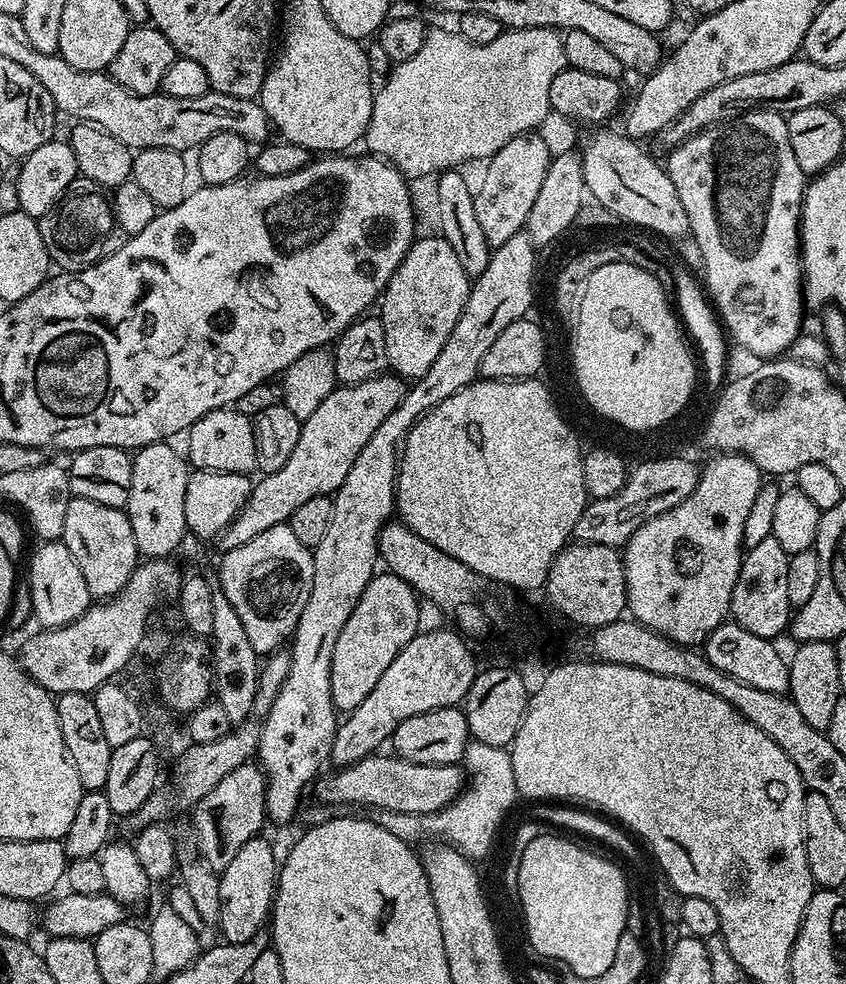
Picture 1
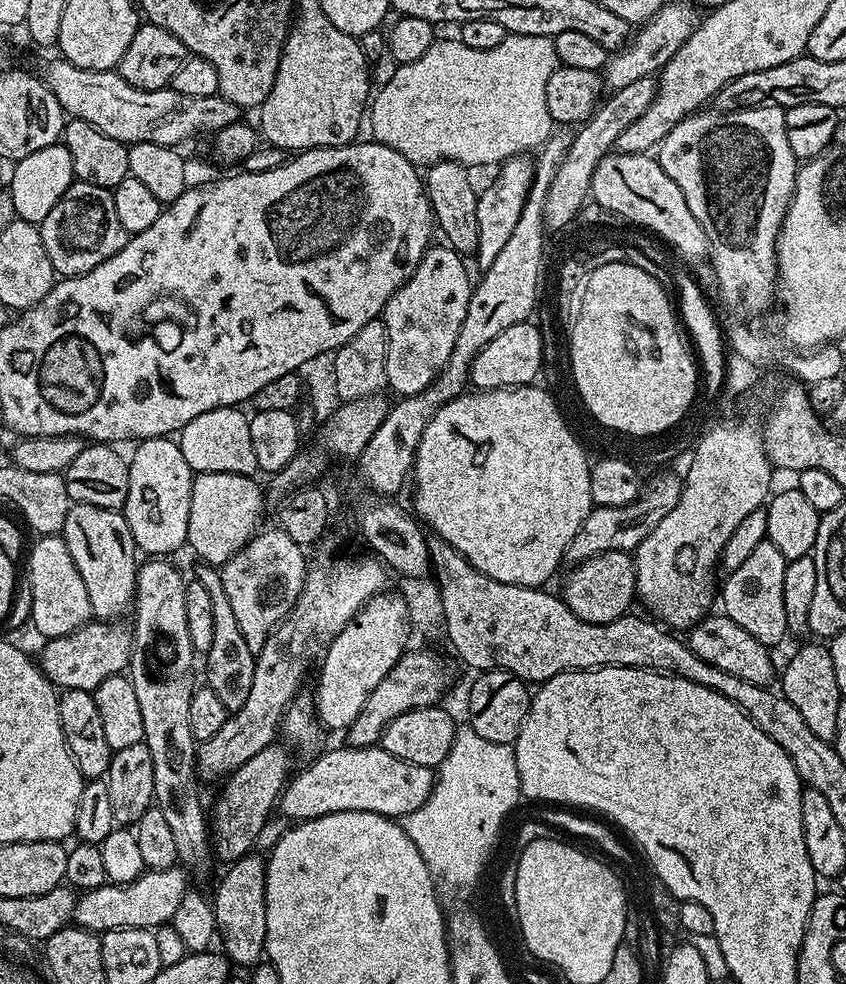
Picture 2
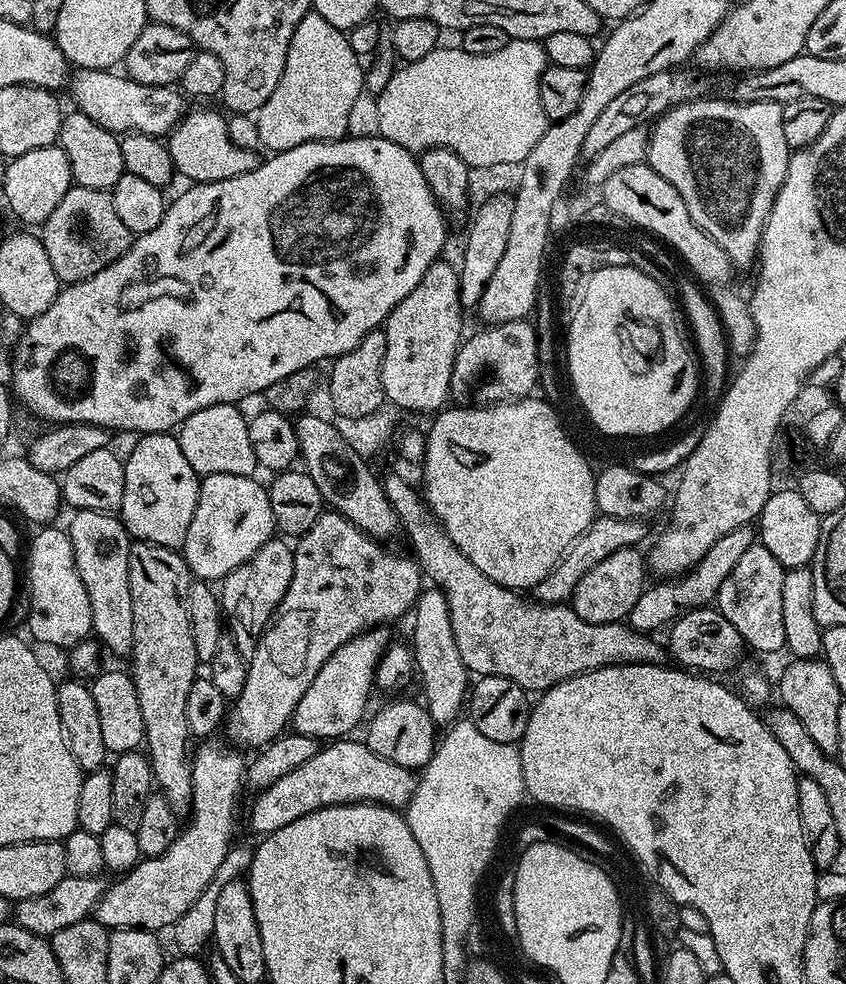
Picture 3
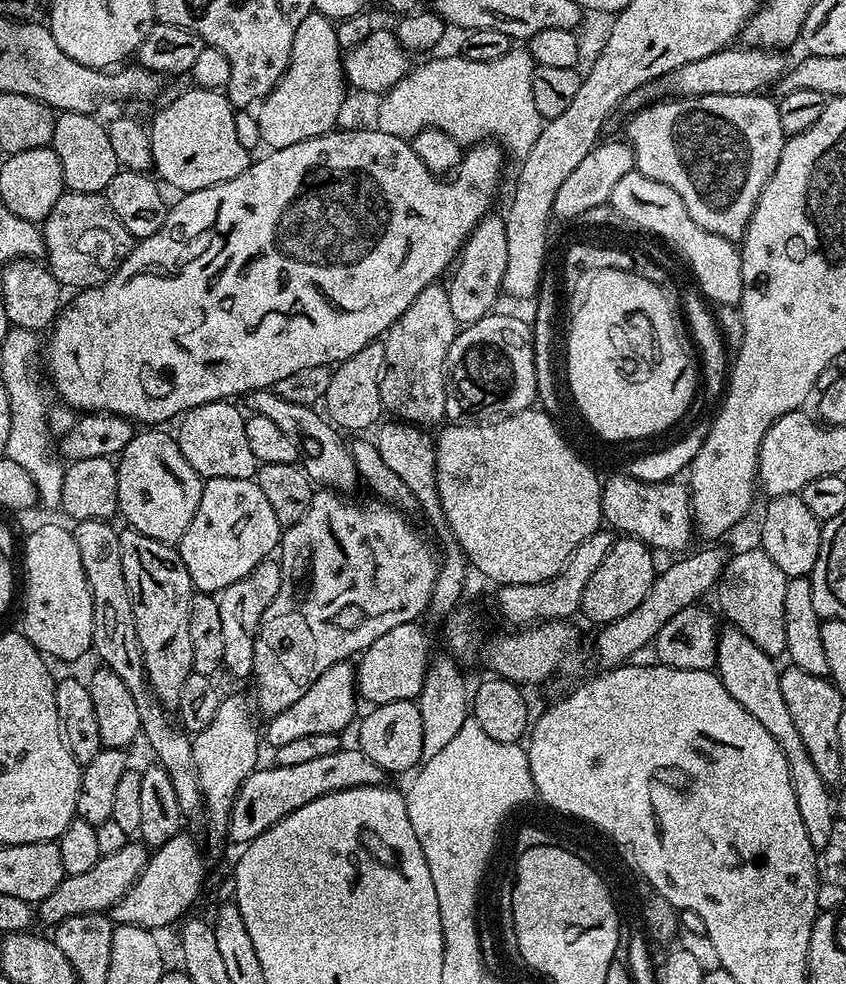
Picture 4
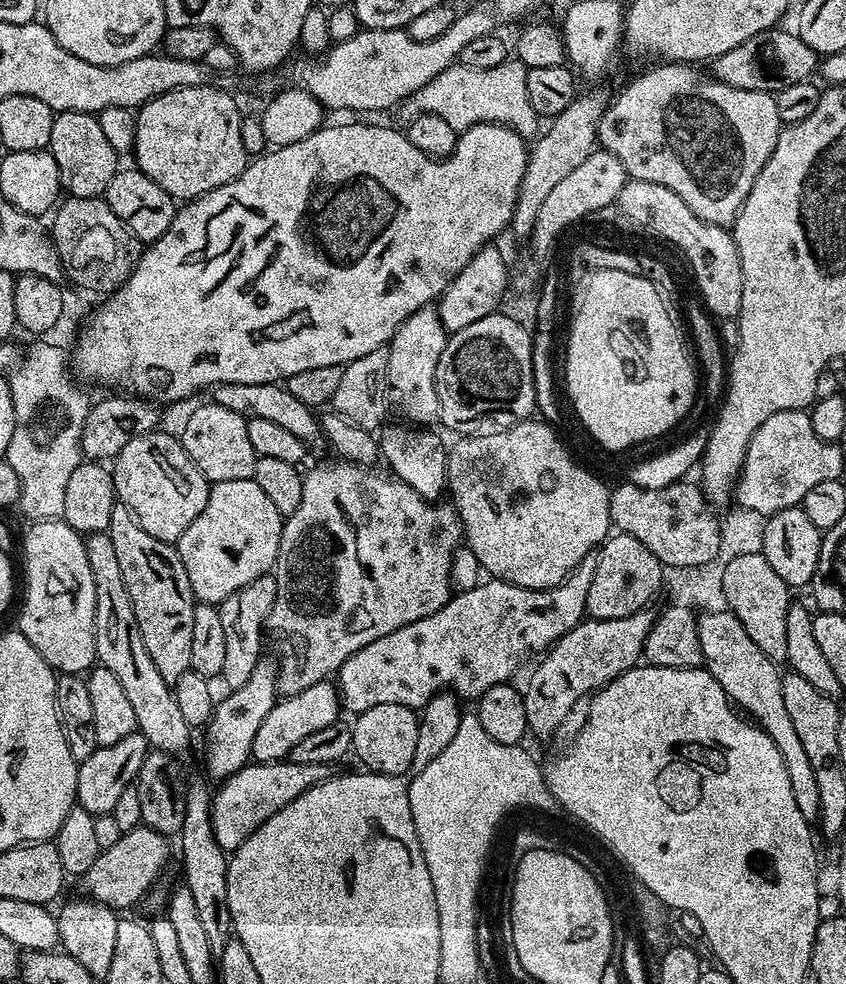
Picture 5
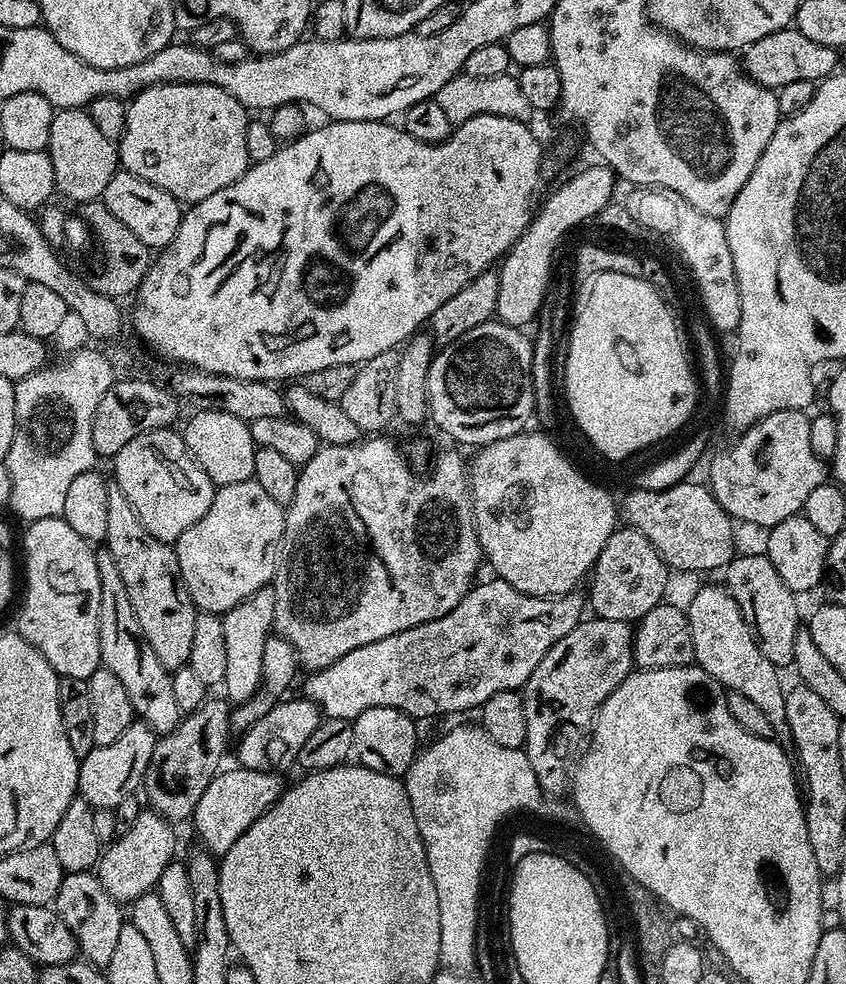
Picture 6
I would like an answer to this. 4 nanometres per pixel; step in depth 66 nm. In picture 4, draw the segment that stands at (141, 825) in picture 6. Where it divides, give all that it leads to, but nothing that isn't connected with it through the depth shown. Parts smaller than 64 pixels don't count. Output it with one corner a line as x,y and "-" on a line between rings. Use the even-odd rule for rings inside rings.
129,842
114,852
105,852
98,862
94,862
91,870
82,874
65,876
51,894
46,894
38,905
38,920
49,926
61,924
66,918
74,918
74,914
90,914
91,912
107,913
134,886
134,882
142,874
148,864
149,849
140,842

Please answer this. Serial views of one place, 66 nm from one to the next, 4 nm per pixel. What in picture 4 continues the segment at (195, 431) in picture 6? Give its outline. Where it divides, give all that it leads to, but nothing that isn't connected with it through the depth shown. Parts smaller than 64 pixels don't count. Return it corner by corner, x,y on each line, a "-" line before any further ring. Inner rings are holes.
212,400
197,408
190,408
179,417
180,429
174,432
176,444
182,450
182,458
190,462
192,469
204,480
214,478
255,477
258,462
250,451
246,439
246,416
235,408
235,403
226,400

